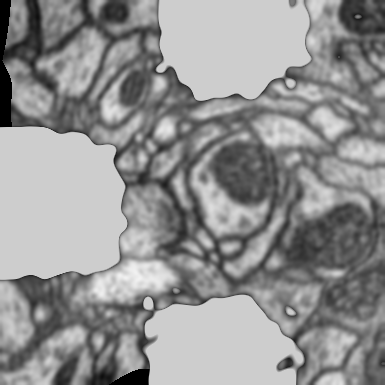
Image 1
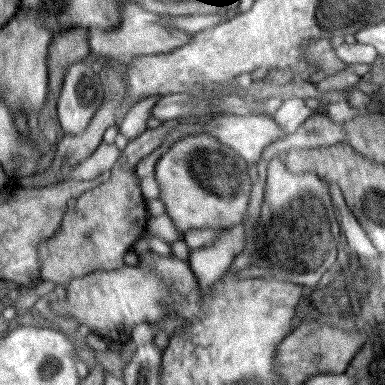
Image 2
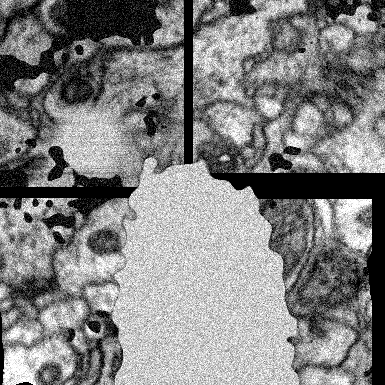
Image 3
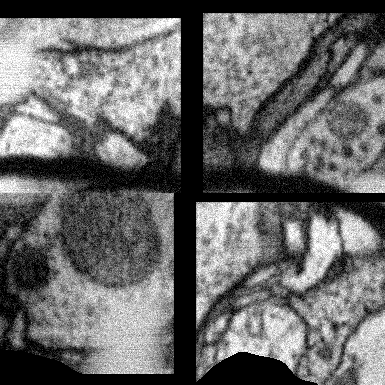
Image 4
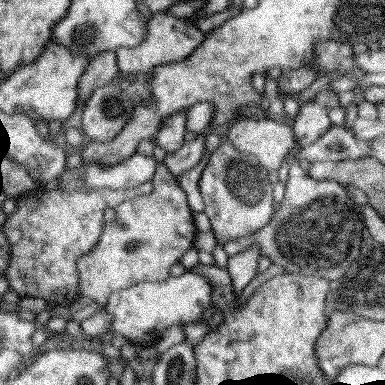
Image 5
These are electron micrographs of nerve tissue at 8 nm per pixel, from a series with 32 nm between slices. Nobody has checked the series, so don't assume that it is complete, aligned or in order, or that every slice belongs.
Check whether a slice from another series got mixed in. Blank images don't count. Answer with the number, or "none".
4

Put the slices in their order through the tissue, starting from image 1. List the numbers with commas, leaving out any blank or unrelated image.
1, 2, 5, 3

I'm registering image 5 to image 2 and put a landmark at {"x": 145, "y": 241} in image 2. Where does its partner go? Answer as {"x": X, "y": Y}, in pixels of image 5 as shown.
{"x": 193, "y": 253}

